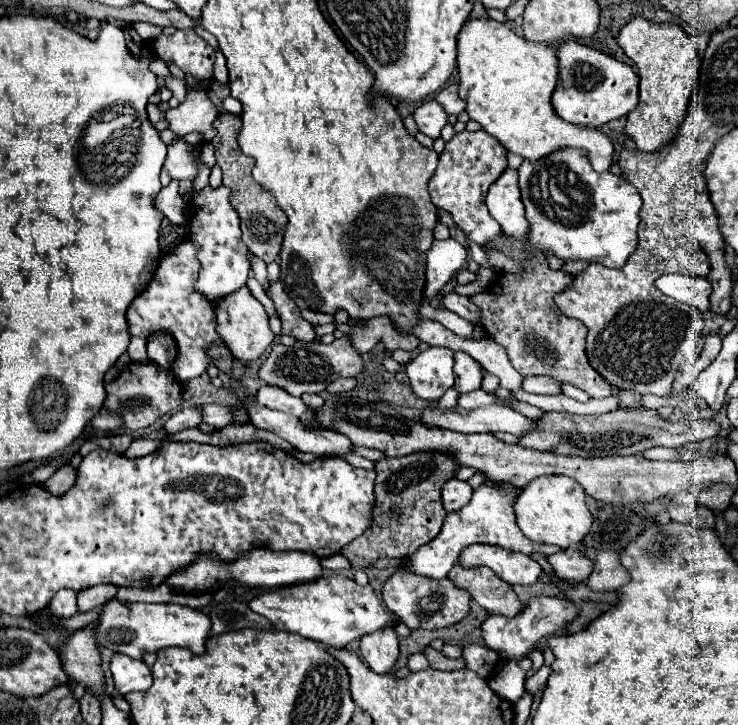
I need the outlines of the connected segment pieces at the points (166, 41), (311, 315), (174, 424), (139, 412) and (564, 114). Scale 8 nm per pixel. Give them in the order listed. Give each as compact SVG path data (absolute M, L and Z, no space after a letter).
M185 28L177 30L171 36L161 34L155 42L149 44L157 58L175 62L183 72L197 78L213 78L213 48L195 34L195 30Z
M304 309L301 311L301 315L305 320L307 320L310 324L315 325L323 325L334 322L334 316L325 314L322 312L315 312L312 310Z
M193 406L193 408L183 408L177 410L167 422L165 422L165 432L167 434L177 434L185 428L197 428L203 422L201 416L201 406Z
M129 362L127 368L113 382L105 384L105 390L107 390L107 398L103 408L121 416L123 426L127 430L147 428L153 422L157 422L161 416L177 410L183 402L181 382L175 378L173 372L157 366L155 362L145 362L145 364Z
M575 40L559 44L559 78L551 104L561 120L575 126L599 128L611 120L627 116L639 100L639 78L629 64L623 64L603 52L583 46Z

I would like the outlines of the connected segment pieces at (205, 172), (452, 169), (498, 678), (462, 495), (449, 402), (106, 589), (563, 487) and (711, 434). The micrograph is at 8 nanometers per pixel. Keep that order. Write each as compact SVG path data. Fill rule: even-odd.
M199 162L199 174L197 174L197 182L193 182L193 192L191 192L191 196L197 194L197 190L201 190L203 186L209 184L209 172L211 172L211 170L209 170L205 164Z
M459 132L451 142L445 144L443 154L439 156L439 166L435 176L429 182L429 194L437 208L451 214L455 224L465 232L469 240L475 240L477 244L485 246L485 242L499 236L501 228L491 218L485 196L489 186L497 180L499 174L503 174L507 168L507 150L487 132Z
M507 660L501 666L497 666L495 674L487 682L495 694L503 696L509 702L517 702L525 692L525 688L523 688L525 676L527 676L527 672L521 670L517 662Z
M457 478L449 480L443 488L443 506L445 506L445 510L447 512L461 510L469 502L471 494L473 494L473 488L467 482L457 480Z
M449 388L443 396L441 396L441 400L439 400L439 408L441 410L449 410L449 408L453 408L453 406L457 406L457 396L459 396L459 392L457 390L453 390L453 388Z
M99 584L85 589L77 595L78 613L86 613L113 599L118 587L112 584Z
M541 476L527 484L515 502L515 514L521 532L529 540L553 544L561 550L577 546L591 528L591 512L585 506L585 492L567 476Z
M613 410L595 416L577 416L567 412L545 412L535 420L535 432L519 438L519 446L533 450L547 450L563 456L629 456L641 454L653 446L679 448L687 442L705 440L719 436L719 424L715 420L691 420L691 422L671 422L661 418L657 410Z

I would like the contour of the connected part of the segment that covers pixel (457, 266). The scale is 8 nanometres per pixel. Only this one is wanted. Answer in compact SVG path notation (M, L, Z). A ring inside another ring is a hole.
M449 238L449 240L433 240L433 246L427 252L427 268L425 268L425 288L423 298L431 300L439 294L439 290L449 282L453 274L457 274L465 266L467 252L465 248Z

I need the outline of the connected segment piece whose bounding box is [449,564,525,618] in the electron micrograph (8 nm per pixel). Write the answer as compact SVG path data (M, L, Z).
M455 564L455 568L449 572L449 578L455 580L457 588L467 590L473 600L487 610L489 616L501 614L511 618L517 616L517 612L521 612L525 606L513 592L513 588L485 566L467 570Z

